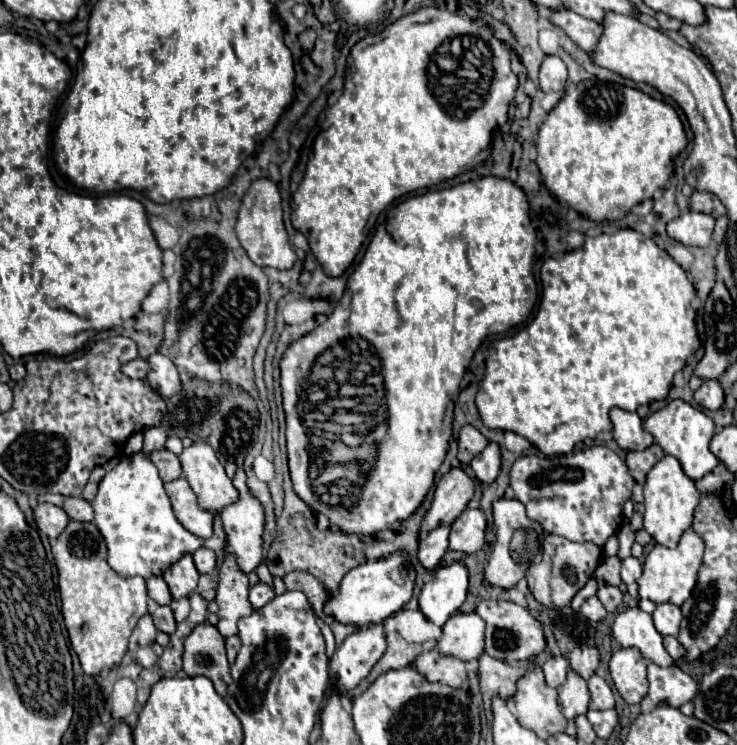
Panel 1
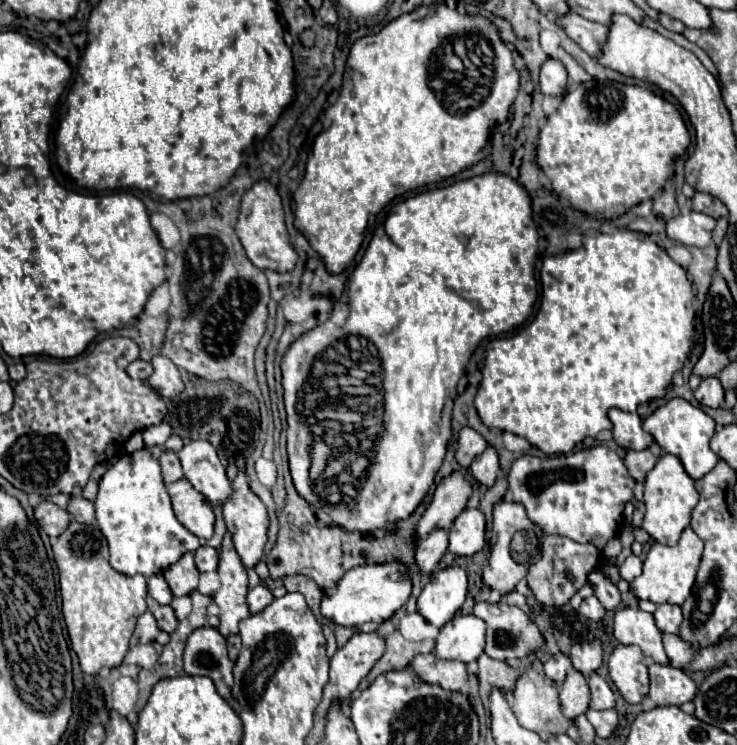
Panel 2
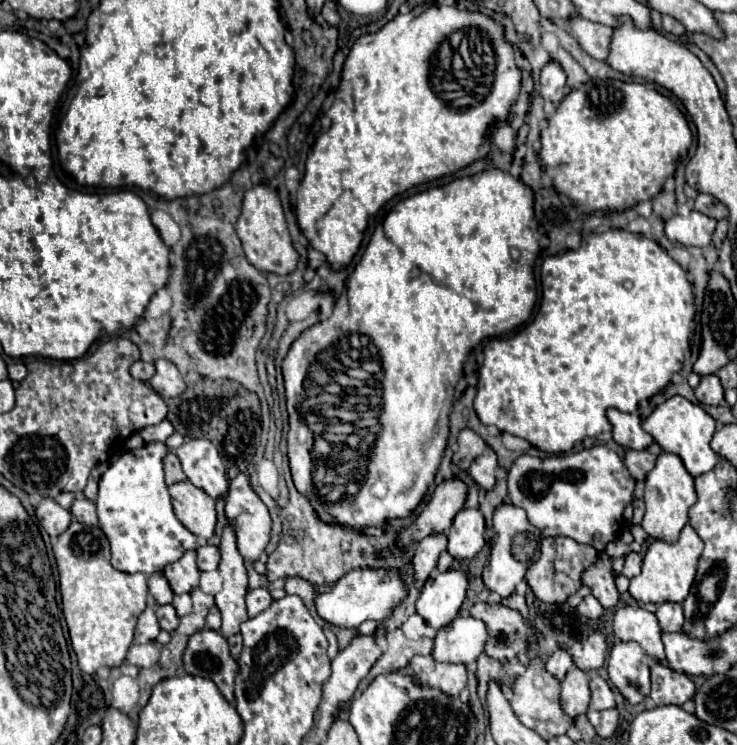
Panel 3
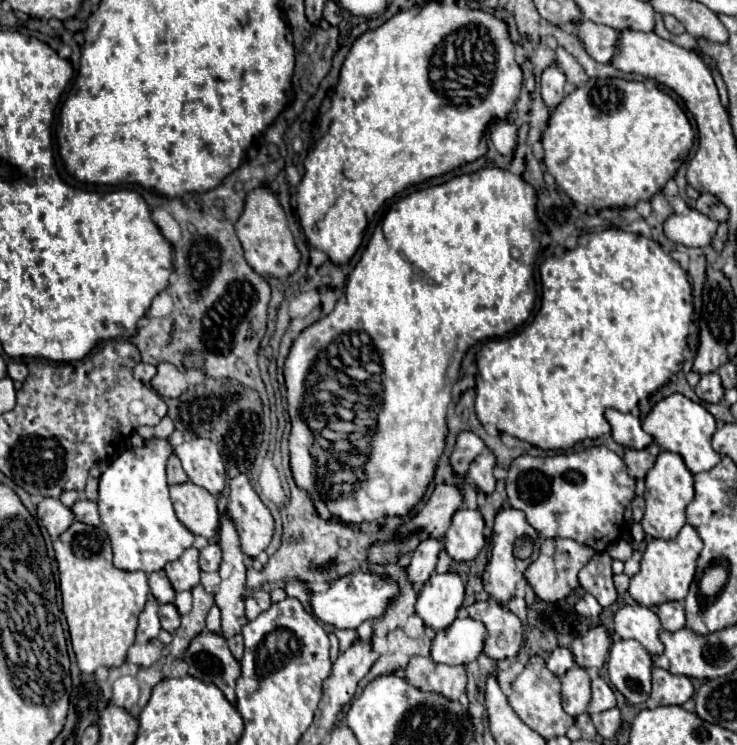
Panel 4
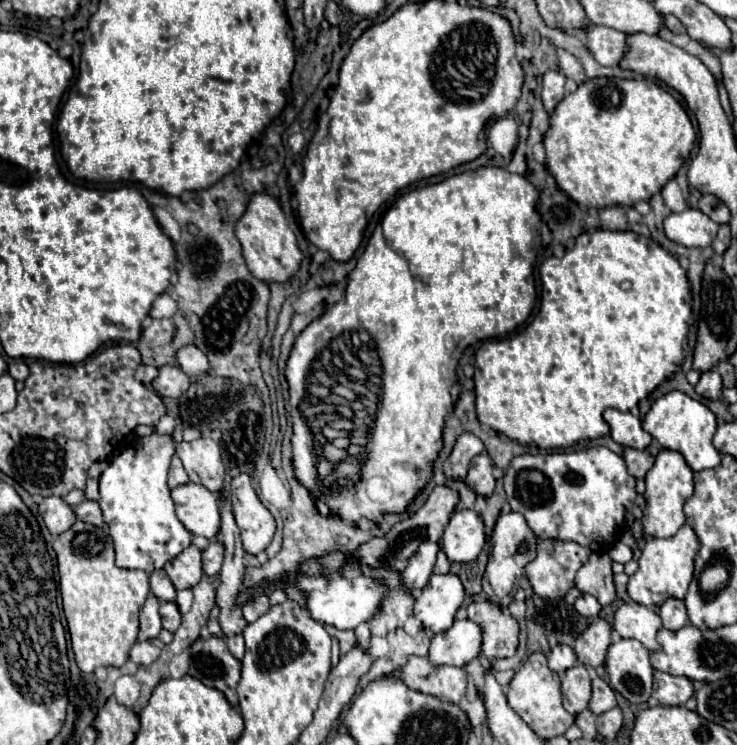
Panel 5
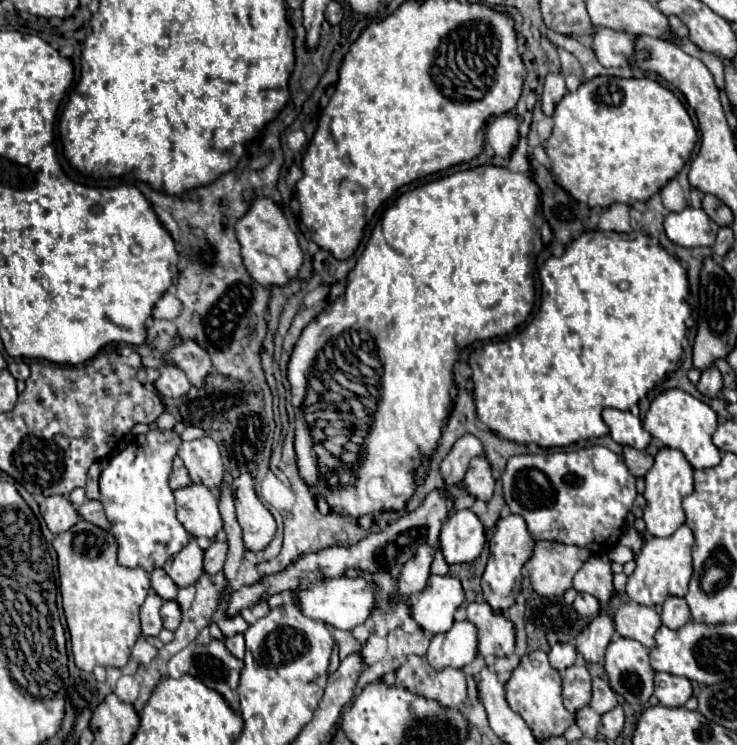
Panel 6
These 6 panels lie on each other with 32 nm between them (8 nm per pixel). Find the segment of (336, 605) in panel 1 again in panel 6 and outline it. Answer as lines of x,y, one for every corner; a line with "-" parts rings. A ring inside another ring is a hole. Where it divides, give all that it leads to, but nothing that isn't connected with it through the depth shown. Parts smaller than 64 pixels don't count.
346,576
328,578
328,580
322,580
314,588
296,590
296,598
298,598
296,604
298,604
300,612
304,612
304,616
308,616
308,618
320,620
338,630
352,630
354,626
362,624
370,616
372,606
374,606
374,592
376,592
376,586
368,584
362,576
358,576
354,580
346,578

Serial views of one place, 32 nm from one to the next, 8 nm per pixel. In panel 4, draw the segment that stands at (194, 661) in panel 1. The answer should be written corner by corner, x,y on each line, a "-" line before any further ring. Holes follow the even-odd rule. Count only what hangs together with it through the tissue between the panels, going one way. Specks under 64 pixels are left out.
212,632
196,636
186,650
186,662
190,666
190,676
206,684
214,684
224,692
228,702
236,706
234,688
240,678
240,662
230,654
222,636

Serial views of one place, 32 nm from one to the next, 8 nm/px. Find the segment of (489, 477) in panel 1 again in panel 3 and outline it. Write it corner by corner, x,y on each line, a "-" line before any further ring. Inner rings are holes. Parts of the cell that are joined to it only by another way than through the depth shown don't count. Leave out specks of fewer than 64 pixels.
486,448
486,450
472,462
468,474
472,476
472,480
474,480
480,488
492,490
492,488
494,488
494,482
496,482
496,478
494,478
494,470
496,470
496,468
498,468
498,460
496,460
494,450

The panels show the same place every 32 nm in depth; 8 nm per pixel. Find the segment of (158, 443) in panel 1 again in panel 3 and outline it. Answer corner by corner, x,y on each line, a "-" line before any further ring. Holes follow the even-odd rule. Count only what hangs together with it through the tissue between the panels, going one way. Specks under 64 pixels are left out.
164,419
158,425
144,427
138,431
146,443
165,442
173,432
174,427
168,419

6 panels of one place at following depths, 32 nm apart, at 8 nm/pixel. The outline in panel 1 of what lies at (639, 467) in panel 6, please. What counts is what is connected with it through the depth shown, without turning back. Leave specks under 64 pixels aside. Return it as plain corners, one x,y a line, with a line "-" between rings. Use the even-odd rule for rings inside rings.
652,444
650,448
646,450
640,450
640,452
628,452
626,456
626,466
632,474
632,478
638,482
638,484
644,484
646,480
646,474
650,472
650,468
664,458
664,450
658,446
658,444

